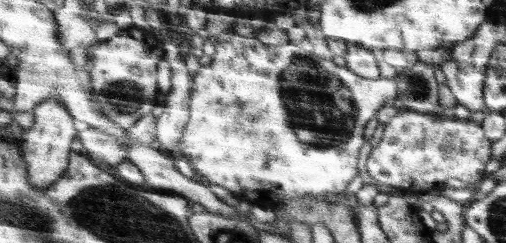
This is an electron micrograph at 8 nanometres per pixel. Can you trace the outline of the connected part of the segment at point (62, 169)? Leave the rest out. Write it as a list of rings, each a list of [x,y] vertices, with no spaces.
[[[47,98],[43,104],[37,106],[34,113],[35,123],[26,131],[21,146],[24,147],[25,158],[29,162],[29,180],[39,190],[47,190],[68,173],[72,161],[73,143],[80,137],[80,132],[75,125],[72,111],[69,111],[61,98]]]

